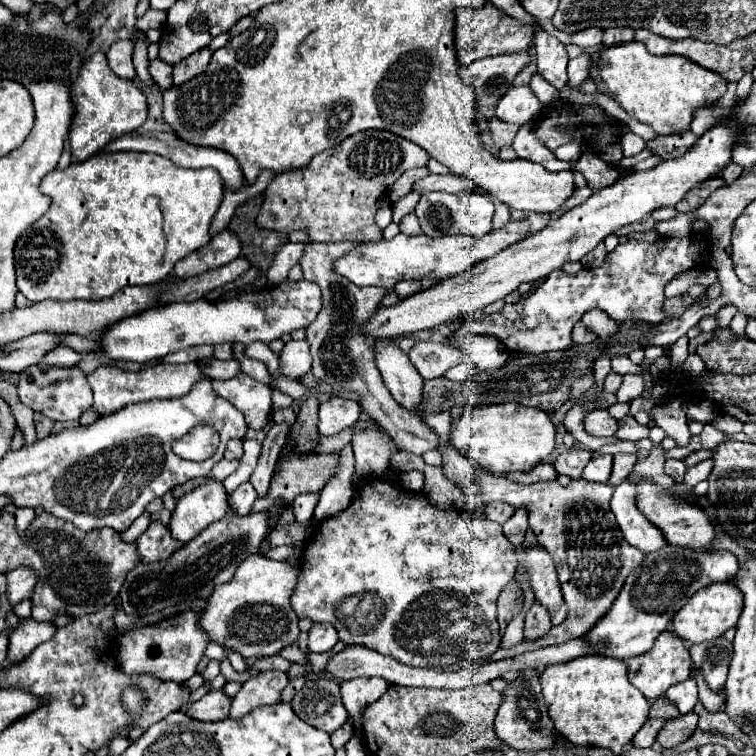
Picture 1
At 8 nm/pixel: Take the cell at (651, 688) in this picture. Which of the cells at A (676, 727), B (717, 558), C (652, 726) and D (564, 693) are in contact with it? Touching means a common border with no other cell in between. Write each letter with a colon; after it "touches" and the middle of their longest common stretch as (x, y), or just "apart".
A: apart
B: touches (649, 648)
C: apart
D: touches (634, 685)

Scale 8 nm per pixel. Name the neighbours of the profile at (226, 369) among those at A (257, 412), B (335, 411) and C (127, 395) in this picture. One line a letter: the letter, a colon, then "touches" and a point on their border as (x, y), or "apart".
A: touches (227, 378)
B: apart
C: touches (201, 370)

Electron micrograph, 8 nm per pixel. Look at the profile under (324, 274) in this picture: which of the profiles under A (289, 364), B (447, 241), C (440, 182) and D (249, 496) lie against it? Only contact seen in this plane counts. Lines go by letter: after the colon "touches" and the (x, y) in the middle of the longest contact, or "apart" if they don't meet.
A: touches (310, 352)
B: touches (348, 278)
C: apart
D: apart

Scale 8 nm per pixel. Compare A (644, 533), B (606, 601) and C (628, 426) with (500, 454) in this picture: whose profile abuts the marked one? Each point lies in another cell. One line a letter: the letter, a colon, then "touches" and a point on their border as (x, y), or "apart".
A: apart
B: touches (492, 473)
C: apart

